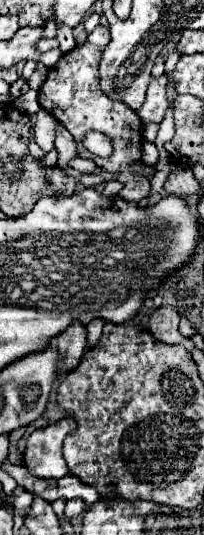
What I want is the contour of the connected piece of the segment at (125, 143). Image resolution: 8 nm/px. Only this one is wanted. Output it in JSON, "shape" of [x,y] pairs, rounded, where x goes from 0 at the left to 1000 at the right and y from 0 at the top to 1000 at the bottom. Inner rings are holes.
{"shape":[[[475,49],[397,86],[377,82],[348,97],[309,101],[299,112],[230,135],[230,150],[191,168],[191,194],[211,206],[260,213],[348,247],[348,254],[368,258],[368,269],[377,269],[377,288],[397,295],[456,299],[485,314],[505,314],[544,325],[564,321],[564,333],[613,344],[613,351],[583,363],[603,363],[613,374],[681,378],[701,366],[730,366],[730,336],[681,325],[652,325],[642,307],[672,307],[681,292],[691,292],[701,236],[691,236],[681,217],[632,198],[613,198],[583,187],[525,183],[485,168],[485,153],[475,153],[485,150],[485,108],[495,108],[505,90],[525,86],[525,79],[534,79],[534,52]],[[436,243],[485,243],[525,258],[544,258],[554,288],[534,295],[485,295],[407,277],[397,258]]]}

